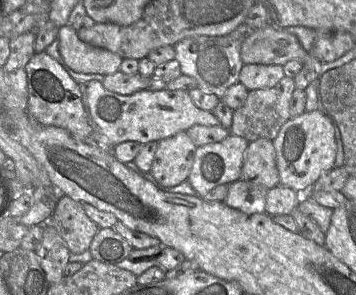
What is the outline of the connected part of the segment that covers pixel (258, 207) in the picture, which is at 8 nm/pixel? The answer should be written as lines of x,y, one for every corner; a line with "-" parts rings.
239,179
229,184
224,203
246,214
266,213
266,197
269,189

